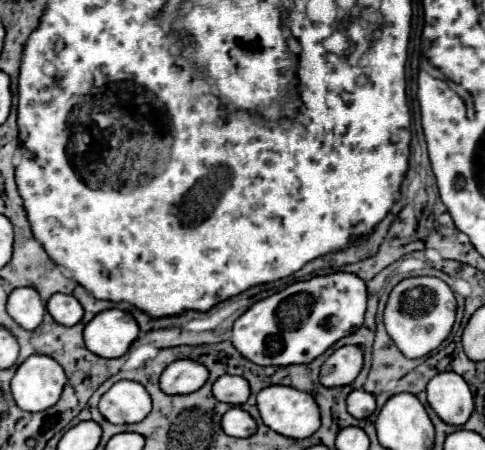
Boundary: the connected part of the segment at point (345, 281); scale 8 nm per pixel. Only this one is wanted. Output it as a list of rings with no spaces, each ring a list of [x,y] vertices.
[[[334,272],[300,280],[258,300],[232,328],[232,344],[258,366],[306,364],[326,352],[336,340],[352,334],[364,322],[366,282],[352,272]]]

